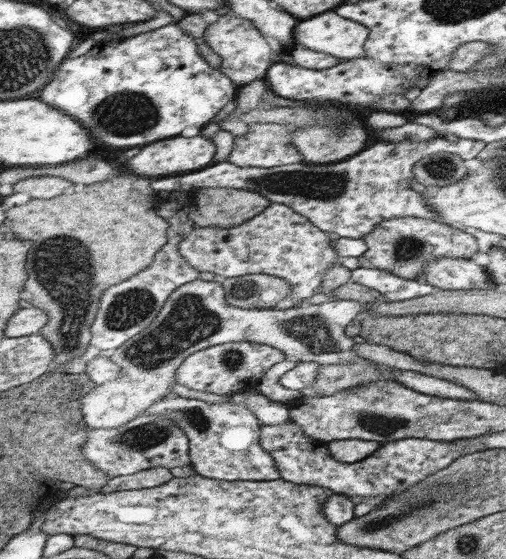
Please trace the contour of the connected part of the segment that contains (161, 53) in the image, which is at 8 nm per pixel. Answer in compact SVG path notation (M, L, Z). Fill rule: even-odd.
M174 23L163 27L162 29L157 29L148 33L140 34L134 37L122 37L121 39L114 38L114 41L110 41L108 45L96 45L88 55L82 55L78 59L66 59L60 67L60 71L56 73L54 81L46 85L44 91L42 91L42 101L54 105L56 109L62 109L64 113L76 117L78 121L82 121L82 125L86 125L86 129L90 129L93 137L100 139L102 143L110 145L110 147L138 147L138 145L149 145L154 143L154 141L162 141L162 139L168 139L168 137L178 137L182 135L184 129L188 127L204 128L206 125L211 123L230 103L232 100L237 99L237 94L240 86L236 85L236 82L228 74L224 73L222 69L215 68L211 63L202 56L201 49L198 48L198 43L194 39L193 35L186 33L185 29L179 23Z

